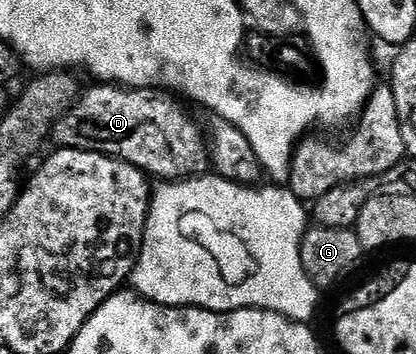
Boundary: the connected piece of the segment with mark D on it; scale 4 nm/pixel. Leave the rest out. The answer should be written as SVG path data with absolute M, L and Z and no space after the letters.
M95 84L91 91L84 93L78 102L58 123L53 131L55 146L65 150L88 150L108 154L123 162L133 164L152 179L164 178L167 184L179 183L184 179L206 175L211 166L209 142L199 131L199 126L187 115L187 110L166 89L128 88L118 84Z

